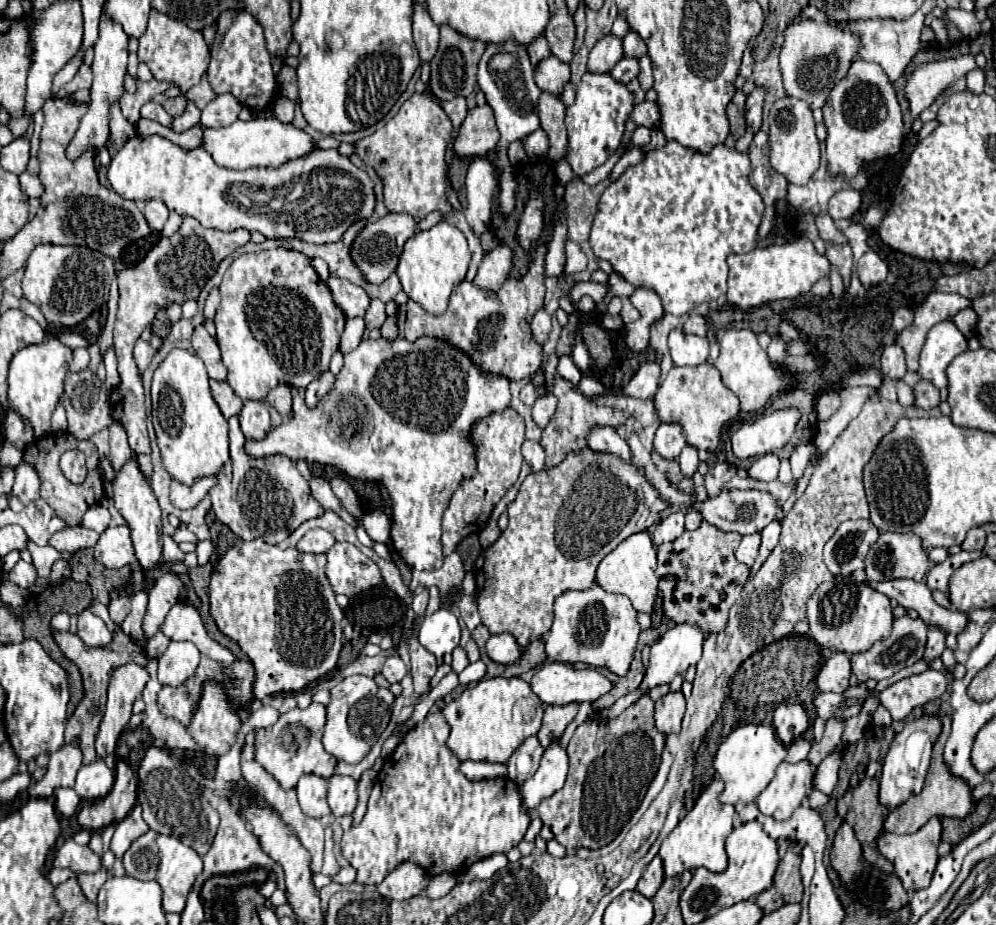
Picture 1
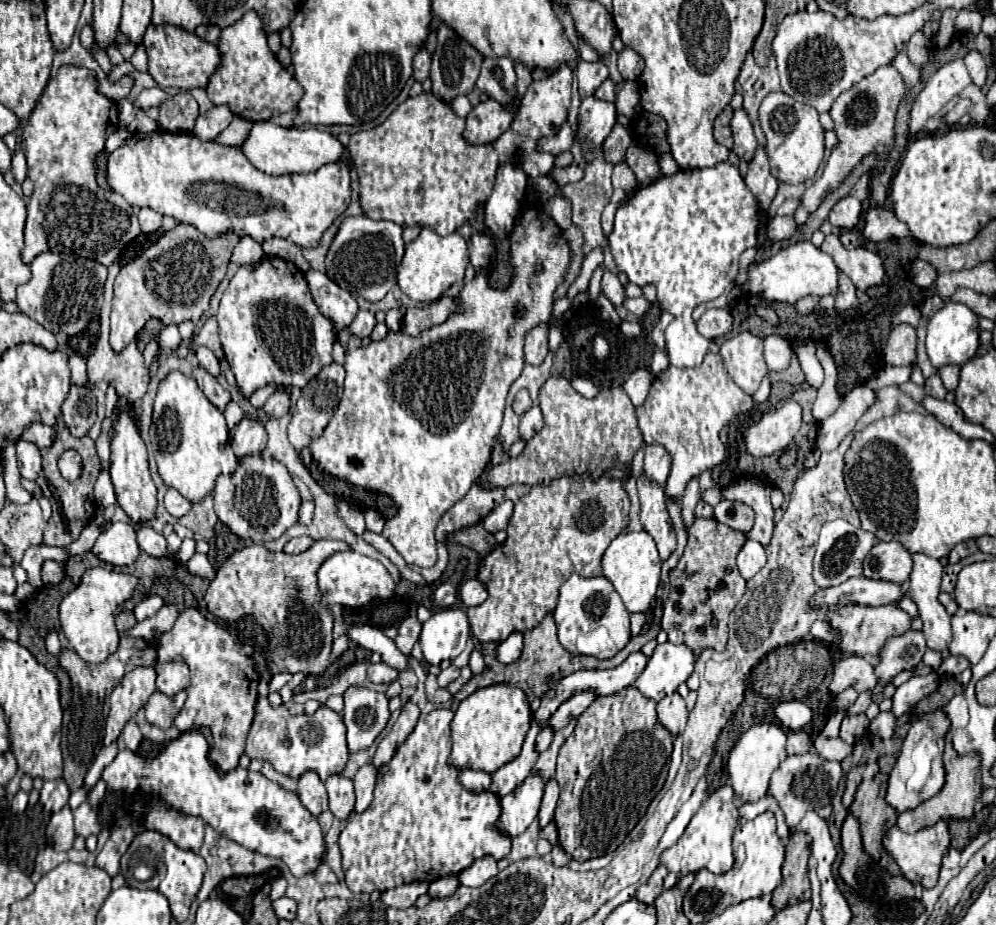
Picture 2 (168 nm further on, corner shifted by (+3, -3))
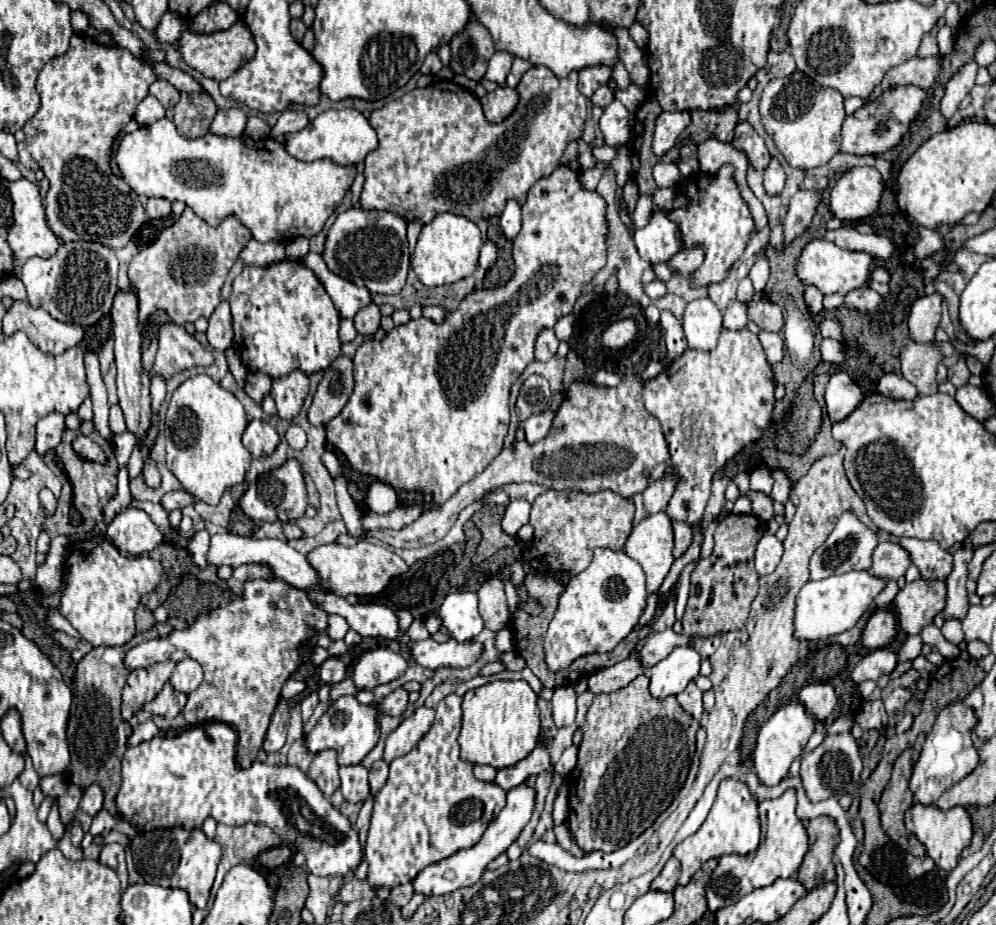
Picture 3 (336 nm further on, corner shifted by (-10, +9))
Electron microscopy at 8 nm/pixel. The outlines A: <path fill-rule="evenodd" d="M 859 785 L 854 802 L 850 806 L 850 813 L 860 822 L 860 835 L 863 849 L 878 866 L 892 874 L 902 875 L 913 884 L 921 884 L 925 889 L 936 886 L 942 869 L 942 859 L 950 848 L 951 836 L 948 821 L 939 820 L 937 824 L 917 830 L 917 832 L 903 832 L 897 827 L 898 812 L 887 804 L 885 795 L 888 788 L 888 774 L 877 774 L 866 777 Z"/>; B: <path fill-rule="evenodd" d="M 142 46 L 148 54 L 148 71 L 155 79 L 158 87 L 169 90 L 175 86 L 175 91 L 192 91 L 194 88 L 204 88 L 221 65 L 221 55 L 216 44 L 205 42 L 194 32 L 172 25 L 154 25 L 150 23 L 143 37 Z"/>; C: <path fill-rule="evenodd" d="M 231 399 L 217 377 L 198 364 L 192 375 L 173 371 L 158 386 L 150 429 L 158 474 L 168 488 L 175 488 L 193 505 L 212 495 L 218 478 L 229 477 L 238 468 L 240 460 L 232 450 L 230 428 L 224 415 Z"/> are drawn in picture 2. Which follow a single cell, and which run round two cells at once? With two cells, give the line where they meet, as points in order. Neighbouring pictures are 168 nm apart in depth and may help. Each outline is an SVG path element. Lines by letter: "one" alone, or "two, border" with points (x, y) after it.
A: two, border (895, 825), (883, 835), (882, 846), (898, 865), (902, 874)
B: one
C: two, border (192, 375), (204, 395), (223, 411)

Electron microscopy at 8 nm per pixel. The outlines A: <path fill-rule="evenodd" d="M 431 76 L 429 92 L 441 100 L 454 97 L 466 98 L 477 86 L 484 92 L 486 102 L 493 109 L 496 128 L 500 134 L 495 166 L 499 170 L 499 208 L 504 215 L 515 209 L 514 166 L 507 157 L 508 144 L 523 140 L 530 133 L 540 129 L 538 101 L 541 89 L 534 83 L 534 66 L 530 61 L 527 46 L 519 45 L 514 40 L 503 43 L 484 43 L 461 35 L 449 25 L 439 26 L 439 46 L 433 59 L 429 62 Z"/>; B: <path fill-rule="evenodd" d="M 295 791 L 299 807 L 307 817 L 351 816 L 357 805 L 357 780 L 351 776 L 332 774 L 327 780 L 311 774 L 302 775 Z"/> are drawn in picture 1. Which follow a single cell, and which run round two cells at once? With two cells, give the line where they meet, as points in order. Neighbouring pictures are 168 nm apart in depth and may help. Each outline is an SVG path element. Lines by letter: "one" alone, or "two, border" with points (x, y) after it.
A: two, border (487, 44), (476, 67), (477, 85)
B: two, border (328, 780), (326, 801), (331, 813)

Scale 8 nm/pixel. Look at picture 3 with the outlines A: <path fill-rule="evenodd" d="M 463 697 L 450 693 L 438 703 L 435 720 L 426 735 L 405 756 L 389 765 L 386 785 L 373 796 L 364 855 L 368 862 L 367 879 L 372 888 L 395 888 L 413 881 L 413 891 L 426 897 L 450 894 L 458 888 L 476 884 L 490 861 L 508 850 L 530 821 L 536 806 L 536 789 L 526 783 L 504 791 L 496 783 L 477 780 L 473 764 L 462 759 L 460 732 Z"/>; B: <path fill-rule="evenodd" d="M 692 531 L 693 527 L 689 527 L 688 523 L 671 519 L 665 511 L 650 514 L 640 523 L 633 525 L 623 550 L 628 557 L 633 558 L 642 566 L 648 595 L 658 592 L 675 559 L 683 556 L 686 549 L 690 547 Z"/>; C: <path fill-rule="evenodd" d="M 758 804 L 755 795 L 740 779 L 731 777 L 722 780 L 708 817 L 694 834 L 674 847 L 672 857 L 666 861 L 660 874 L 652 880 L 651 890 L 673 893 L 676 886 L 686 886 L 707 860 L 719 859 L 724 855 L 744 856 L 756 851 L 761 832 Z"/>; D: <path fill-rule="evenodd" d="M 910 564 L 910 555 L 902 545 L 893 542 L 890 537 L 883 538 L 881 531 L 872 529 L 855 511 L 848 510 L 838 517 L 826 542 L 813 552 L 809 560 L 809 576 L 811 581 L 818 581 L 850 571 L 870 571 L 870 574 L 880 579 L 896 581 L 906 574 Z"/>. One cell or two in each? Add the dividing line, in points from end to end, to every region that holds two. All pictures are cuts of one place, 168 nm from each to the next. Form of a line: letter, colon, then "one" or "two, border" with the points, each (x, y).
A: two, border (507, 791), (505, 804), (476, 843), (428, 865), (413, 881)
B: two, border (671, 519), (672, 554), (674, 559)
C: two, border (672, 855), (678, 860), (680, 865), (679, 884)
D: two, border (882, 537), (871, 553), (870, 570)

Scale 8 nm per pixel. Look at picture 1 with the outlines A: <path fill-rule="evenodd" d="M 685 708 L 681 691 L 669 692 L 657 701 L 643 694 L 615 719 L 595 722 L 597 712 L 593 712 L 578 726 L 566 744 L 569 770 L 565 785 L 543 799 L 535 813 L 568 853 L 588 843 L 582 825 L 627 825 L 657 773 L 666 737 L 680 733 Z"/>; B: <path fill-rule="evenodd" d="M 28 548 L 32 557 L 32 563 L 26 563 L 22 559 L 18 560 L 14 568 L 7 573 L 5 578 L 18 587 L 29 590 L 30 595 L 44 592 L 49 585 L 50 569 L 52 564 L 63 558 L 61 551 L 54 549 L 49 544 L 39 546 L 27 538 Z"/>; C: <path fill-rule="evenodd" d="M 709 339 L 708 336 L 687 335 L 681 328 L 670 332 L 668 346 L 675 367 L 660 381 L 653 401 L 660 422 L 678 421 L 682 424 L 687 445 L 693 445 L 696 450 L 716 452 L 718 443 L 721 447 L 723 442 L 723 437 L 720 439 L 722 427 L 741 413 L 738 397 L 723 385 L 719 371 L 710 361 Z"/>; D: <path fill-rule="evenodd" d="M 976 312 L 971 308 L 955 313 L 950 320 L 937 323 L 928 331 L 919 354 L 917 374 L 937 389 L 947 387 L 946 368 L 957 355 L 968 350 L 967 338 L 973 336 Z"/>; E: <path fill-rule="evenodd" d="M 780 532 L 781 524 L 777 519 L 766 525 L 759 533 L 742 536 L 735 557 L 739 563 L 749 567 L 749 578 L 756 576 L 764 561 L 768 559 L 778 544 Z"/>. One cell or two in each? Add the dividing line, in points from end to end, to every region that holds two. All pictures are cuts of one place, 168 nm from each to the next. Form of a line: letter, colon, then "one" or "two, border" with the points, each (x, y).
A: two, border (655, 701), (653, 710), (654, 725), (666, 736)
B: two, border (33, 561), (37, 579), (29, 590)
C: two, border (709, 361), (693, 366), (675, 366)
D: two, border (949, 320), (957, 330), (966, 338)
E: two, border (759, 532), (760, 544), (750, 568)

